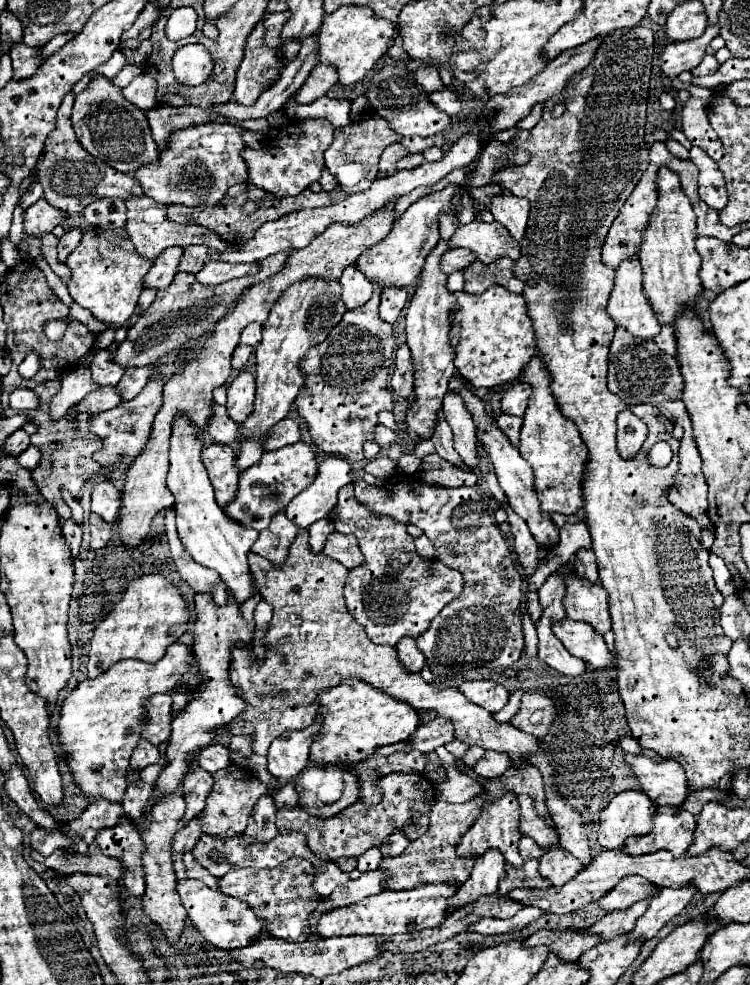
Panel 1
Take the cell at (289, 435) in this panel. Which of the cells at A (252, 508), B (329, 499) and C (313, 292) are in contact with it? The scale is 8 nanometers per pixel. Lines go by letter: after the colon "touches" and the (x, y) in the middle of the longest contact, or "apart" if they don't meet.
A: touches (283, 446)
B: apart
C: touches (270, 428)

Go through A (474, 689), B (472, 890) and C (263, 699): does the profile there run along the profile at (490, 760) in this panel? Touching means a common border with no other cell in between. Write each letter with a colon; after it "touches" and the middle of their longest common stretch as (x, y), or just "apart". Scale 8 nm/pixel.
A: apart
B: apart
C: touches (503, 752)

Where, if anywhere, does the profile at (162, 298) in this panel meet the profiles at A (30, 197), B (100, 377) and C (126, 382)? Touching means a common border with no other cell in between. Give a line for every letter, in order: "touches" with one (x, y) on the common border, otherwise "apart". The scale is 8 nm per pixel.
A: apart
B: touches (116, 362)
C: touches (141, 366)

